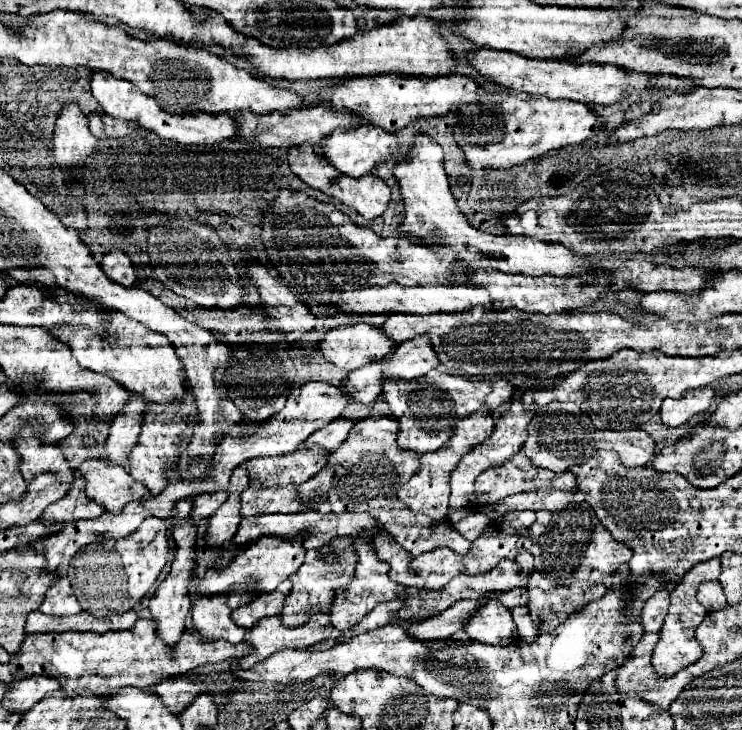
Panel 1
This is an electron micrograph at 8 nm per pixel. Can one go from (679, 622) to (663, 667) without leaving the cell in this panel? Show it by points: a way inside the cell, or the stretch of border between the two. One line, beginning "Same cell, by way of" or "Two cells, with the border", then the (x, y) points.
Same cell, by way of (665, 645)

